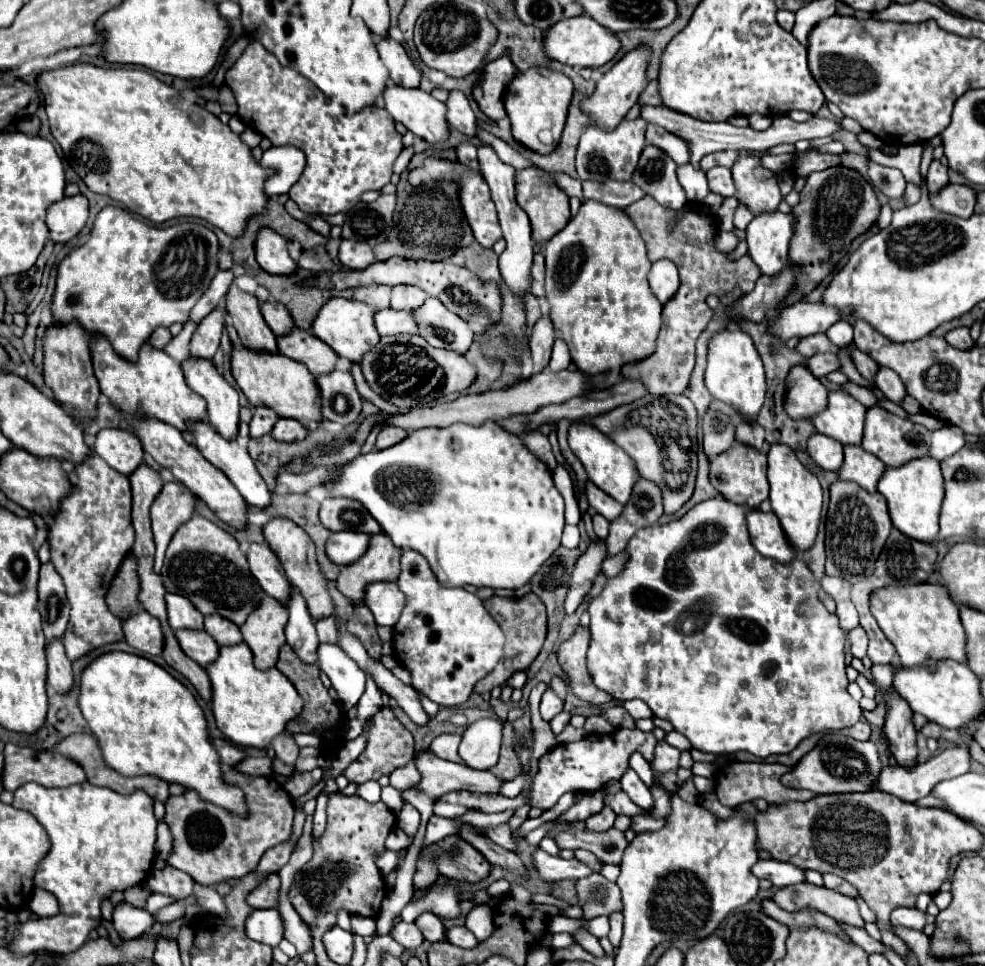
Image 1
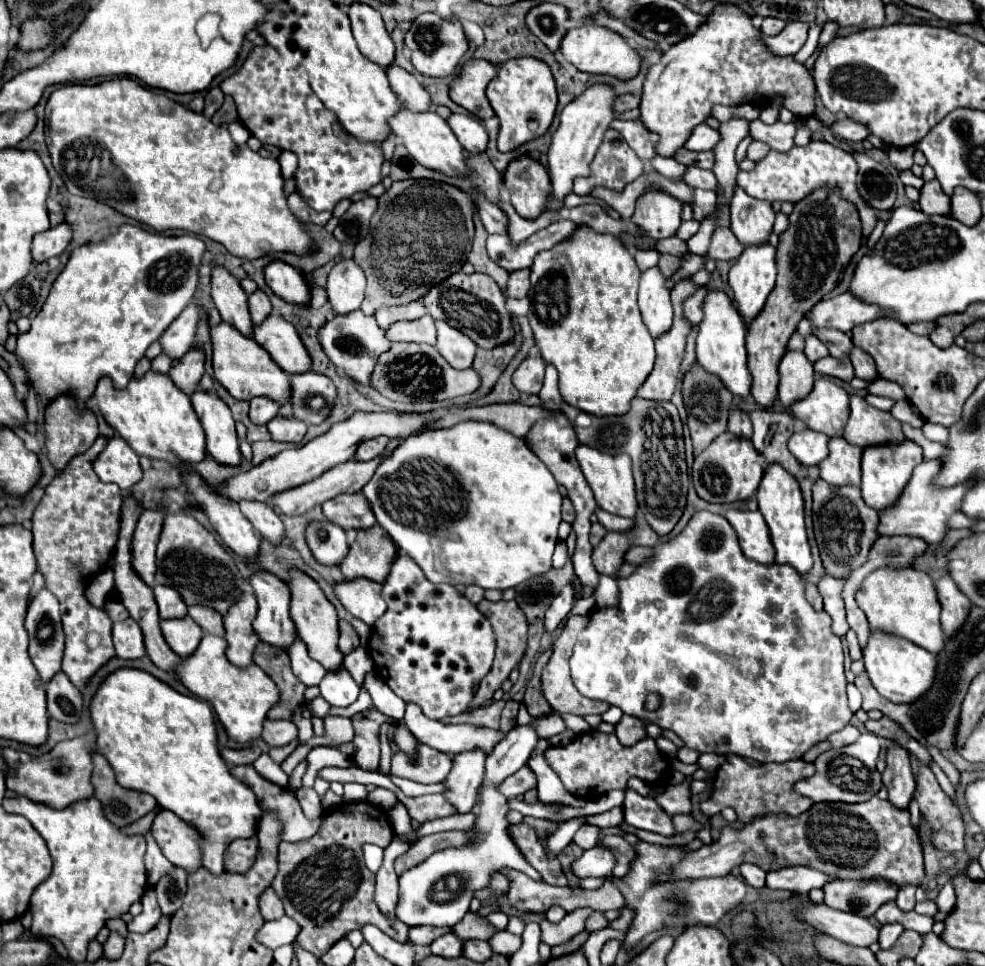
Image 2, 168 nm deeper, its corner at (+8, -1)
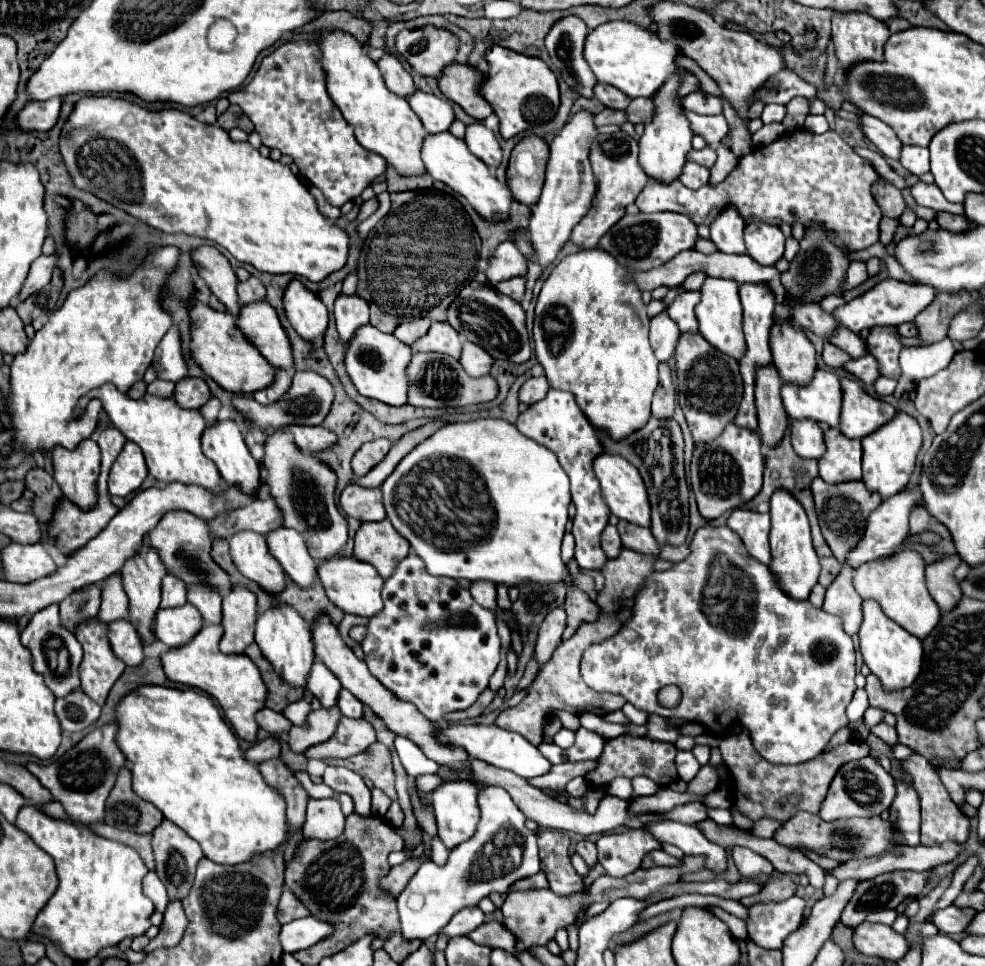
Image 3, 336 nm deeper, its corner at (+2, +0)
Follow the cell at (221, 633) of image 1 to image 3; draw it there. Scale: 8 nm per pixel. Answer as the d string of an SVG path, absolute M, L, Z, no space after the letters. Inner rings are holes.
M203 584L187 588L187 602L193 604L207 624L221 624L221 596Z

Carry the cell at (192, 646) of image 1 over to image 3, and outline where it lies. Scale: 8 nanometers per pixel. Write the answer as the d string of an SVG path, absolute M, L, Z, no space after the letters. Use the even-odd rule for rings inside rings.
M191 604L181 608L165 608L157 610L155 614L155 638L167 644L169 648L179 648L191 642L197 632L203 628L203 618Z

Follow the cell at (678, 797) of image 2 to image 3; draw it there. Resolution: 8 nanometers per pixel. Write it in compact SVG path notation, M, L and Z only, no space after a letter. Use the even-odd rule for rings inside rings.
M703 766L701 770L699 770L699 774L687 784L687 794L691 794L691 796L705 796L705 794L709 794L711 790L715 790L717 788L717 772L715 772L715 768L713 766Z

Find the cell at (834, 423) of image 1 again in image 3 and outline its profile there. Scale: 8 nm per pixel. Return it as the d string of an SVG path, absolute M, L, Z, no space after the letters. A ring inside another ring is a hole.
M817 370L815 378L807 386L783 384L781 396L789 418L809 418L825 422L831 428L839 426L843 390L837 374Z

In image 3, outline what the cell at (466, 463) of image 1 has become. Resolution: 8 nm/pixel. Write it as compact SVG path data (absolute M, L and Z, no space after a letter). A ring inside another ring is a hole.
M479 418L479 420L469 420L469 422L455 422L447 424L441 430L437 430L433 436L417 444L391 472L391 476L381 484L383 492L383 504L387 510L387 520L393 524L393 528L411 544L415 554L425 562L427 572L433 576L447 576L453 580L465 578L465 580L489 580L495 584L505 584L505 586L517 586L521 582L537 582L537 584L549 584L549 582L559 582L565 580L563 576L563 560L561 560L561 540L565 534L565 524L567 524L567 508L571 504L571 494L569 494L569 478L563 472L563 468L557 464L557 456L549 452L547 448L539 446L537 442L521 436L521 432L509 424L507 420L497 420L497 418Z

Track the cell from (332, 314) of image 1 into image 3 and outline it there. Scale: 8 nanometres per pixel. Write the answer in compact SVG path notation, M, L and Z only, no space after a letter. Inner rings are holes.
M365 324L357 328L357 334L353 334L353 340L345 348L345 368L361 396L375 398L391 406L401 406L407 402L405 366L409 364L411 356L413 350L407 344L401 344L401 340L397 340L393 334L381 332L371 324Z

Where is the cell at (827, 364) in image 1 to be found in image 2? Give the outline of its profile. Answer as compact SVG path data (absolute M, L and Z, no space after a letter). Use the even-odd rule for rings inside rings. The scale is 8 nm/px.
M825 357L815 363L815 373L827 375L827 377L837 377L841 381L851 381L855 377L853 365L847 357L835 359L835 357Z

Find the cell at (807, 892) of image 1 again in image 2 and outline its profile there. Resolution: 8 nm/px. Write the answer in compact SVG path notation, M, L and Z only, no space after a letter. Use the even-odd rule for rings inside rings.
M823 903L805 907L799 919L847 945L871 947L879 941L879 929L873 923L863 917L855 917L853 913L839 913L837 909L827 909L827 905Z

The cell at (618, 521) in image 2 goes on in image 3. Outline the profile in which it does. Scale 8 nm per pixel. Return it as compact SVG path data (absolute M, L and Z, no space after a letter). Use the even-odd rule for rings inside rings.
M619 520L617 530L621 534L623 546L631 548L635 552L647 552L647 554L659 554L659 544L653 538L649 528L641 528L639 524L629 524L625 520Z

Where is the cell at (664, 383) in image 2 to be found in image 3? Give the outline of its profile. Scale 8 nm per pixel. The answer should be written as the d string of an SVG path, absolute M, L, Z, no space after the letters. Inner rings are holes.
M669 362L659 364L659 386L653 394L653 414L657 418L671 418L675 408L675 386L671 378L671 368Z

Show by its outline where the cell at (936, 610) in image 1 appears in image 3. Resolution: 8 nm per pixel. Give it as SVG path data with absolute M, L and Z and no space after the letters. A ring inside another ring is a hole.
M899 550L889 560L861 564L855 570L853 586L863 600L879 602L885 616L889 616L919 640L929 636L941 618L941 610L937 608L935 600L931 600L925 584L925 560L915 550Z

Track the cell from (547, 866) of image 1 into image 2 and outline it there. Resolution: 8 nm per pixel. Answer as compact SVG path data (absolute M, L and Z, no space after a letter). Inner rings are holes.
M603 843L583 851L581 859L573 861L573 871L579 879L583 877L611 877L615 867L615 855Z

